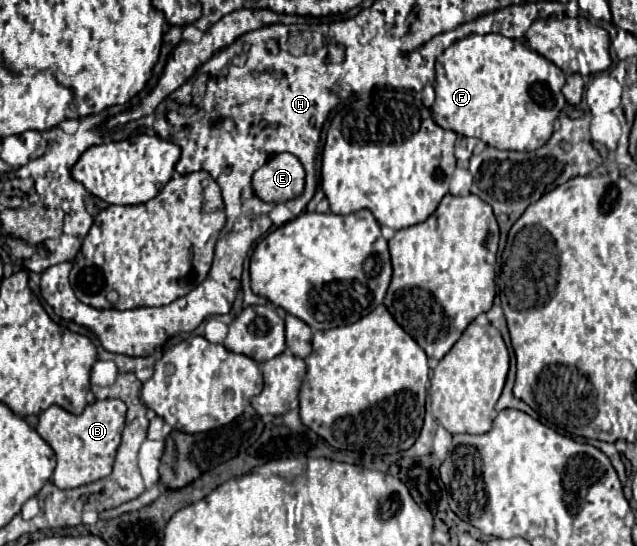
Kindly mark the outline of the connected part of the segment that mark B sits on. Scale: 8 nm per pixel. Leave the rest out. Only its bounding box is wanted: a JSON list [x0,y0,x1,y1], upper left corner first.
[36,399,126,489]

